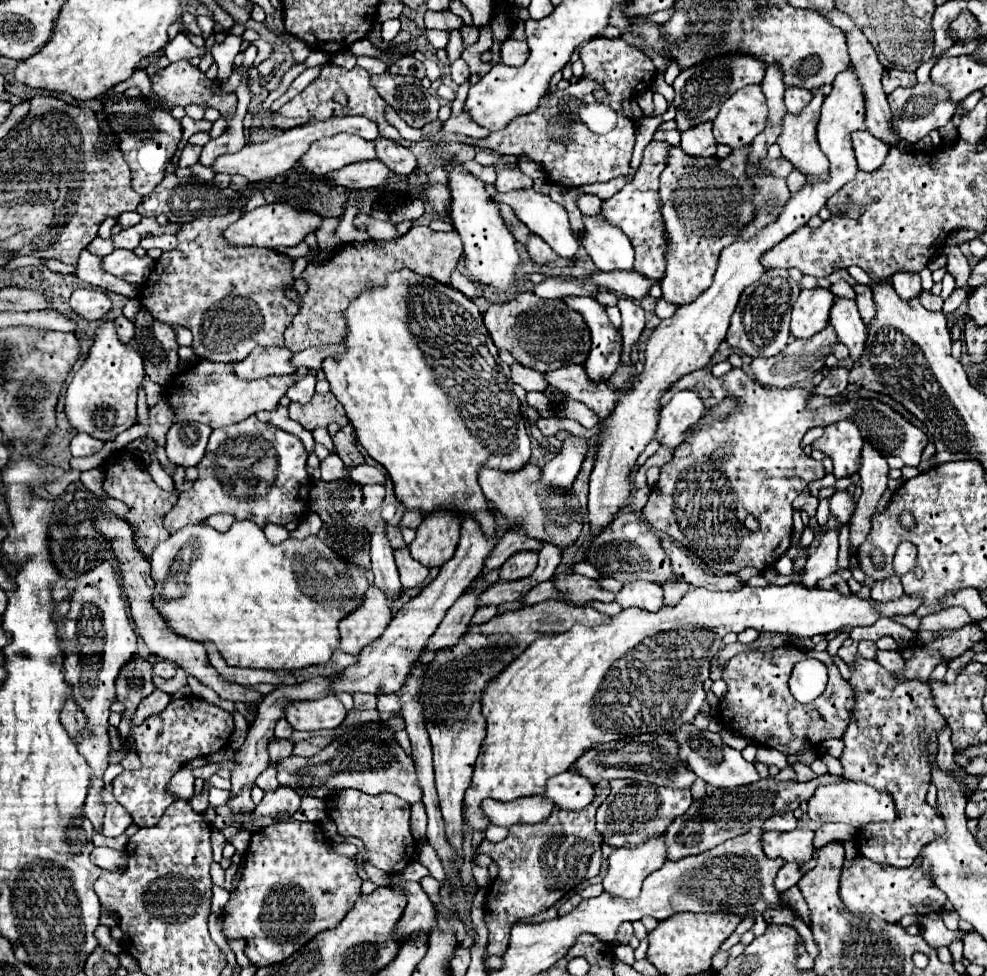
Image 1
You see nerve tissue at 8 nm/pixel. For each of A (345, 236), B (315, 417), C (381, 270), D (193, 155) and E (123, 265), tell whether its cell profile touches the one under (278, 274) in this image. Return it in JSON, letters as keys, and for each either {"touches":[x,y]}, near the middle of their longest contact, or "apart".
{"A":"apart","B":"apart","C":{"touches":[293,315]},"D":"apart","E":{"touches":[150,274]}}

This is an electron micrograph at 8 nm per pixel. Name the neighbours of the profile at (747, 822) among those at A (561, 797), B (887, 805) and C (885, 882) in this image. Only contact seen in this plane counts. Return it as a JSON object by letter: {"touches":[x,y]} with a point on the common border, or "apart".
{"A":"apart","B":{"touches":[822,784]},"C":"apart"}

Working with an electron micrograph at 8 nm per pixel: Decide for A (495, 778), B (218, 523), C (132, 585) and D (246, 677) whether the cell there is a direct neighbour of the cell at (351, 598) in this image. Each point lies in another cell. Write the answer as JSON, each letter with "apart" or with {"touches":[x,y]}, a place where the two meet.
{"A":"apart","B":{"touches":[217,529]},"C":{"touches":[162,615]},"D":{"touches":[233,665]}}

